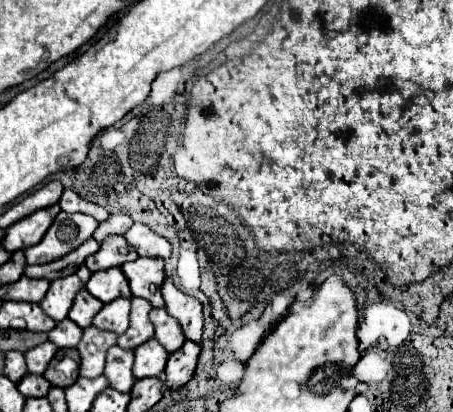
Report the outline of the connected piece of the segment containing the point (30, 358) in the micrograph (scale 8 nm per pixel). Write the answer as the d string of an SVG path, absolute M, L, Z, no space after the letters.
M45 342L45 344L39 344L37 348L31 348L27 354L25 354L25 360L27 360L27 370L31 374L43 374L49 366L49 362L53 360L53 356L57 354L57 346L53 342Z

